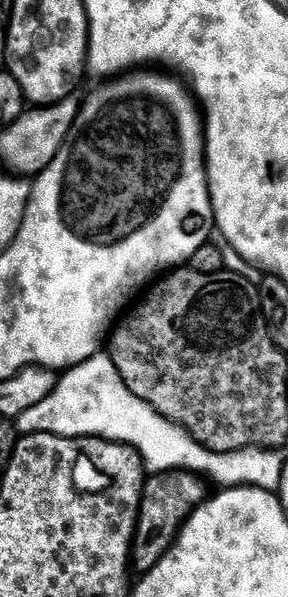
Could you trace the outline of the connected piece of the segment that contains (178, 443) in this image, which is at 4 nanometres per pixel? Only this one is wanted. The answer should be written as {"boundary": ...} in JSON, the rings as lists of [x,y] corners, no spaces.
{"boundary":[[[103,352],[93,355],[92,358],[85,360],[79,366],[70,367],[70,369],[68,369],[66,373],[64,373],[62,377],[56,381],[53,392],[49,396],[45,396],[45,400],[41,400],[41,404],[33,404],[33,408],[29,408],[20,416],[20,418],[18,418],[17,430],[20,435],[56,434],[57,436],[65,436],[66,438],[81,438],[86,436],[88,438],[105,438],[108,442],[123,442],[126,446],[131,446],[134,448],[135,451],[143,457],[144,467],[146,467],[146,469],[151,472],[162,472],[164,470],[189,470],[192,474],[206,476],[208,479],[216,478],[216,480],[219,482],[227,482],[230,480],[230,478],[232,478],[232,483],[235,484],[246,483],[248,479],[250,479],[247,477],[249,477],[251,474],[251,466],[246,462],[246,458],[249,457],[248,451],[238,450],[234,456],[228,456],[225,454],[218,454],[217,452],[213,452],[209,448],[205,448],[197,440],[193,440],[193,436],[187,430],[183,430],[177,424],[173,424],[171,421],[169,421],[165,416],[158,414],[158,412],[154,410],[149,404],[145,404],[145,400],[141,400],[137,396],[133,396],[133,392],[129,392],[129,388],[125,382],[121,380],[121,376],[117,372],[111,358]]]}

